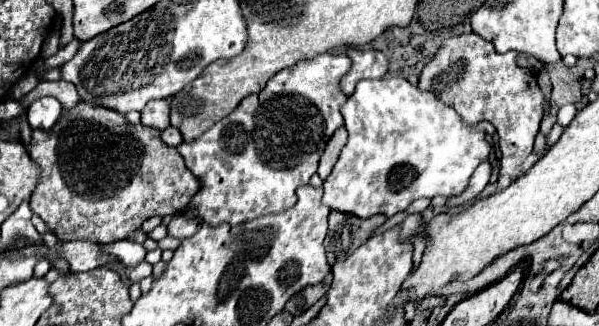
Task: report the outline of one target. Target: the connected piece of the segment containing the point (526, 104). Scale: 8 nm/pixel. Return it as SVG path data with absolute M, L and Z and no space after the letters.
M469 33L469 35L445 39L439 53L431 59L431 63L419 75L419 89L433 91L435 97L439 97L439 101L443 101L445 105L453 107L467 125L489 121L495 127L495 131L499 135L499 147L501 147L499 175L509 177L509 179L519 177L523 161L533 151L533 139L535 139L535 135L539 131L539 123L543 119L543 95L537 84L537 78L529 69L519 69L519 65L515 63L515 57L517 57L515 51L501 55L495 51L495 47L489 41L485 41L477 33Z

